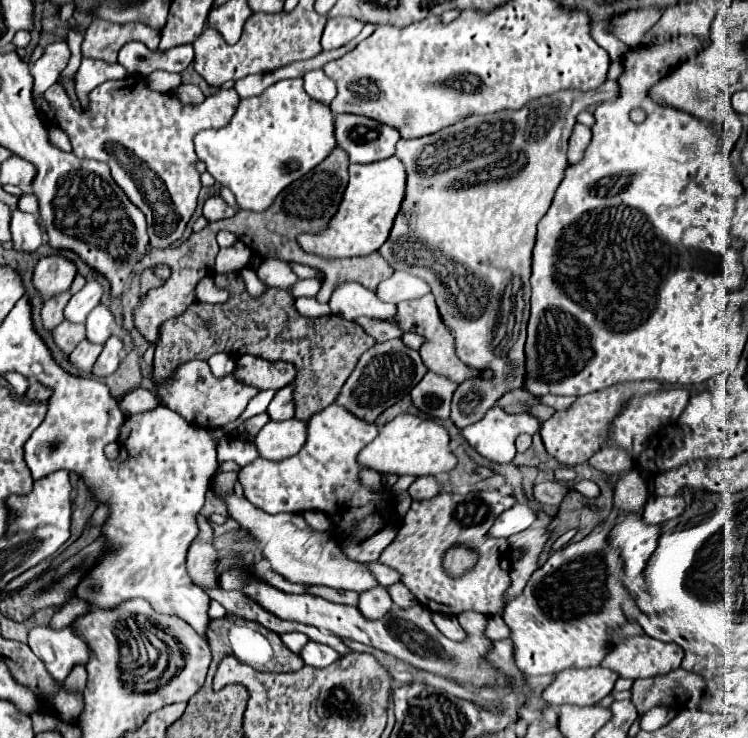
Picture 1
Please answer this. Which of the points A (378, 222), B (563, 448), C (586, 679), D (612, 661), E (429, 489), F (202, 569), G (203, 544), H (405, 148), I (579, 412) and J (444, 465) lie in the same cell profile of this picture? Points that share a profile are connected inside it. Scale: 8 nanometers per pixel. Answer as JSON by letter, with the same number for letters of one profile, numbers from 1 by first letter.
{"A":1,"B":2,"C":3,"D":4,"E":5,"F":6,"G":6,"H":7,"I":2,"J":8}

